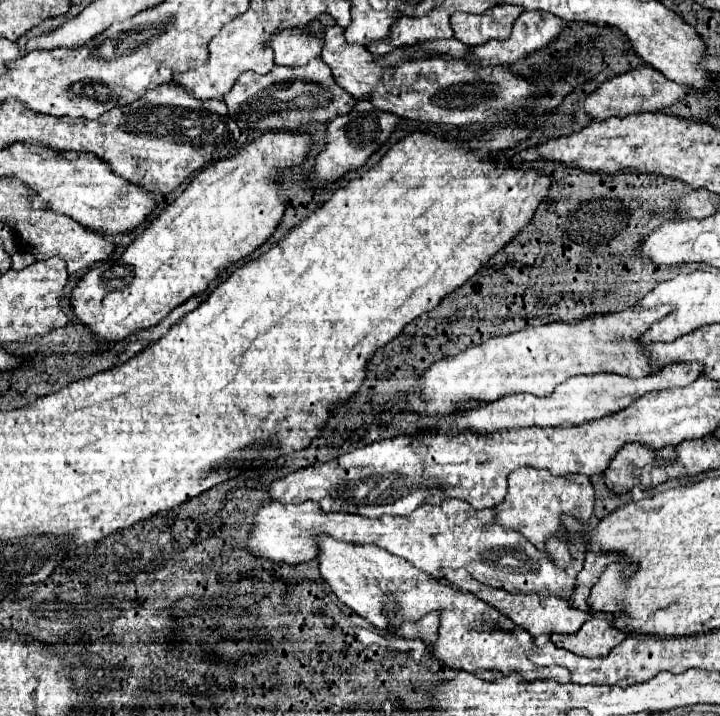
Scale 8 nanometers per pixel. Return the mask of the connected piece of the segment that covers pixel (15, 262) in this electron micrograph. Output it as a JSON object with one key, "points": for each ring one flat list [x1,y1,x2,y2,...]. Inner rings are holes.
{"points":[[15,253,11,257,11,269,25,269,31,263,35,263,35,257,31,253]]}

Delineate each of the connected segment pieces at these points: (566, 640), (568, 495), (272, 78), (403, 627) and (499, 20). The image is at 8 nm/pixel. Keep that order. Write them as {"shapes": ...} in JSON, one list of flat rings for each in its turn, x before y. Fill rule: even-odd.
{"shapes":[[[595,613,593,619,585,621,575,635,553,635,553,643,585,657,605,657,615,645,619,645,625,635,611,627,613,615]],[[519,467,508,478,507,497,495,505,495,521,525,535,537,549,545,549,545,539,559,531,559,513,589,521,593,513,593,485,587,475,551,475,547,469]],[[315,57,303,67,279,67,275,65,267,75,243,73,223,97,233,121,241,123,249,131,299,131,311,123,327,123,333,117,345,115,357,103,347,91,343,91,329,67]],[[439,611,425,615,419,621,403,621,399,627,393,627,391,633,401,639,421,639,425,645,433,645,439,629]],[[497,5,481,15,453,13,451,15,451,27,455,33,453,37,469,47,483,45,491,39,507,39,511,35,515,19,523,11,525,9,517,5]]]}

